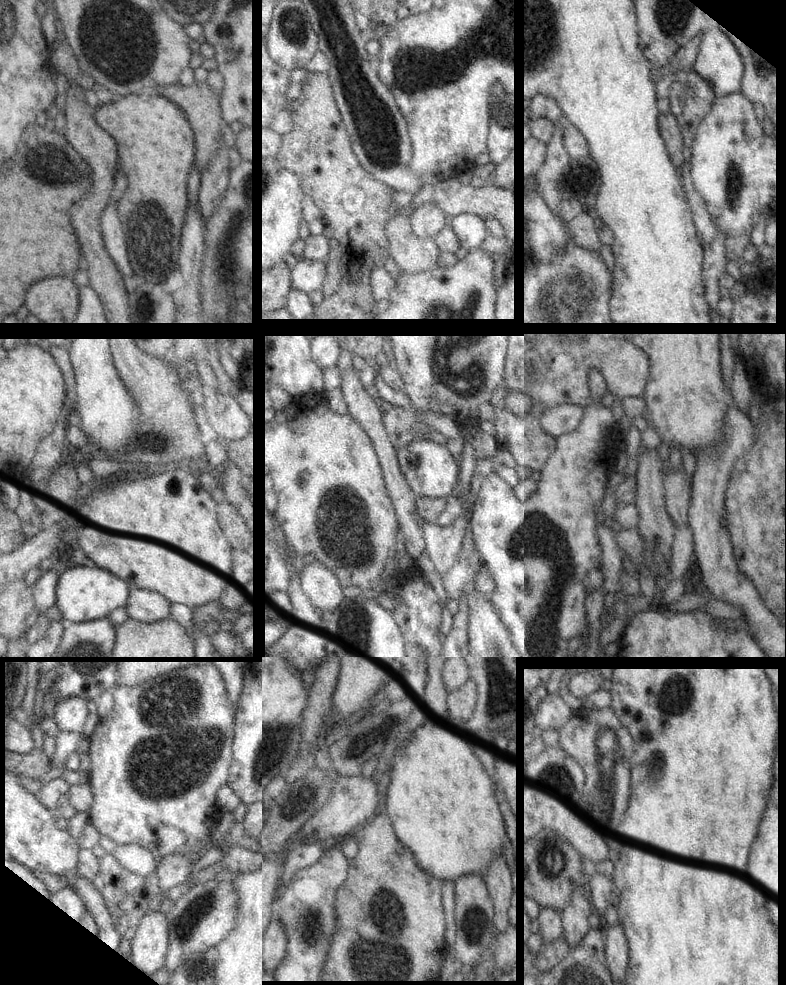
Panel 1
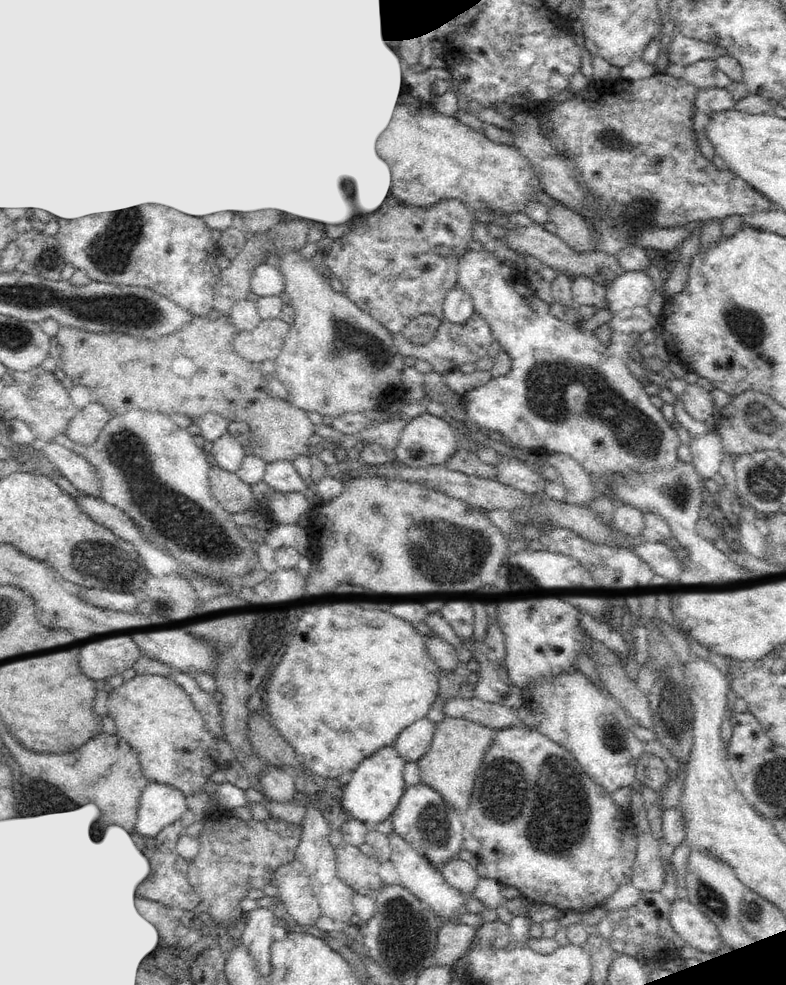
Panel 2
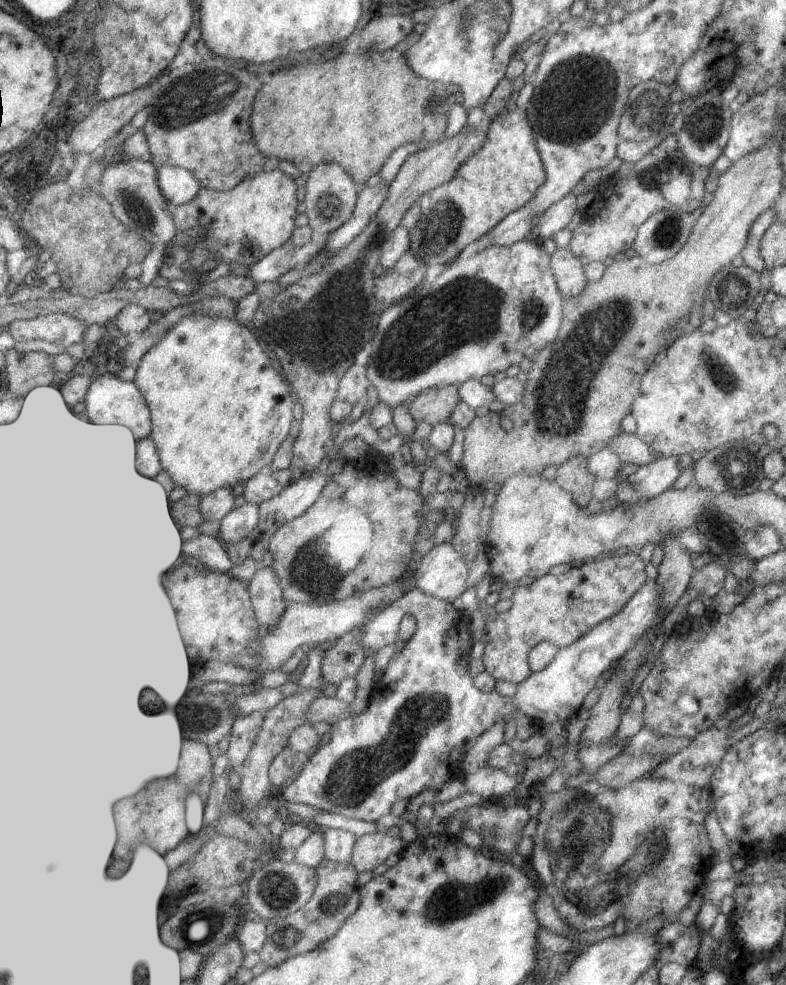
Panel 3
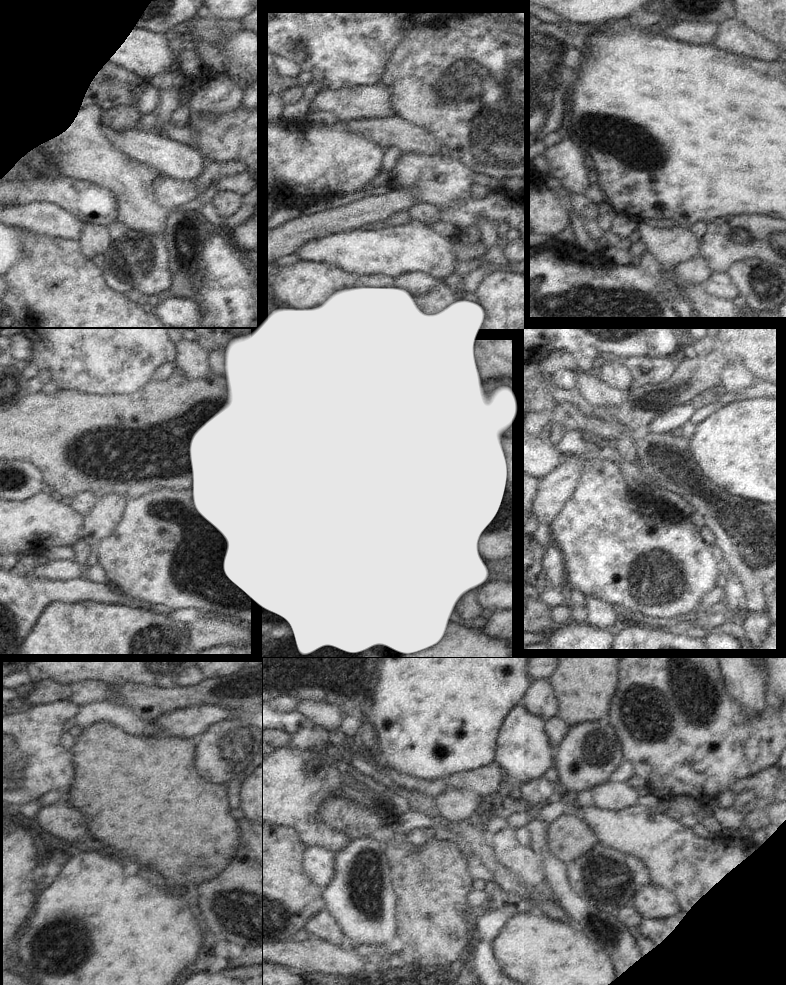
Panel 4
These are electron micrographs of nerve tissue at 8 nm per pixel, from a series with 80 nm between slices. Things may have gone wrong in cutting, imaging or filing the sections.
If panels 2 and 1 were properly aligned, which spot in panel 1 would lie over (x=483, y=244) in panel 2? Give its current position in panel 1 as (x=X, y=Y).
(x=621, y=407)

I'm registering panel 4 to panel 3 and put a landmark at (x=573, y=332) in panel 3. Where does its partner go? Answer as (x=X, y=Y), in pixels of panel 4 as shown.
(x=141, y=473)

